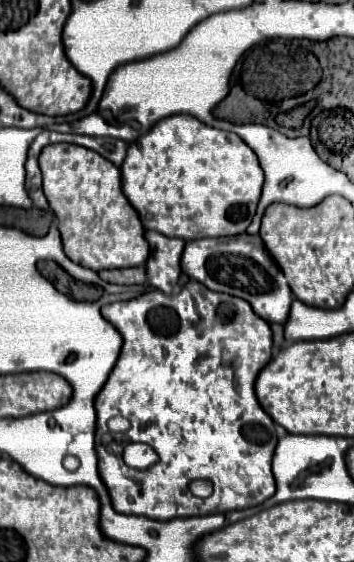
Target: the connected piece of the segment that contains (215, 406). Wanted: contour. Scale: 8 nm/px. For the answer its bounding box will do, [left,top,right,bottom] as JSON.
[96,282,280,520]

